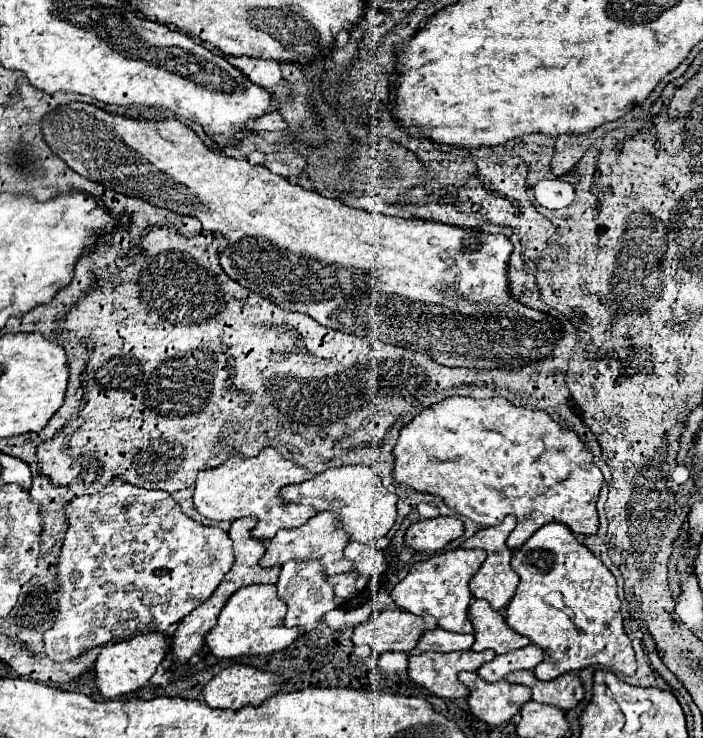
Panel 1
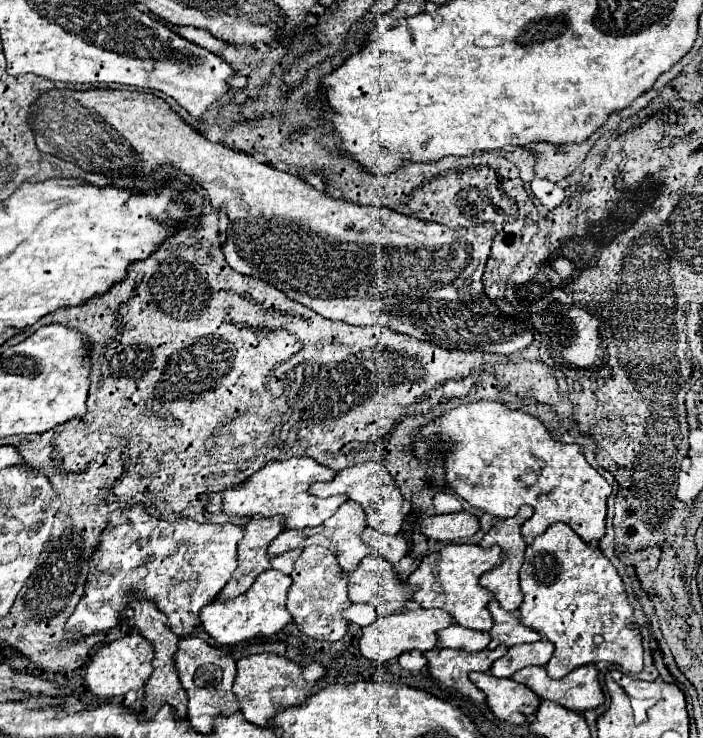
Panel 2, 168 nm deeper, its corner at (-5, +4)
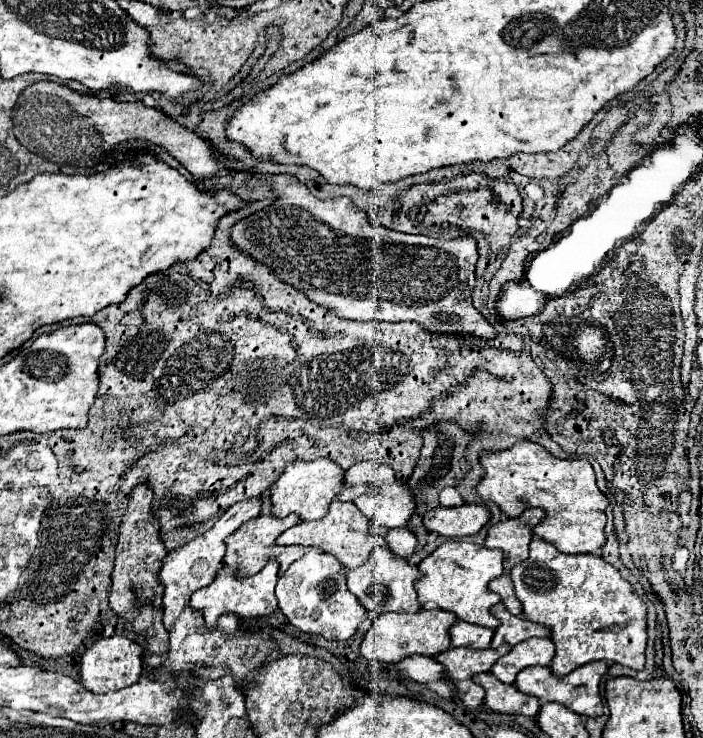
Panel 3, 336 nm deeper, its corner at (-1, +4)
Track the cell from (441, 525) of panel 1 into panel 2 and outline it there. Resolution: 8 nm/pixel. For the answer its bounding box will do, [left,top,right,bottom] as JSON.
[420,512,480,542]

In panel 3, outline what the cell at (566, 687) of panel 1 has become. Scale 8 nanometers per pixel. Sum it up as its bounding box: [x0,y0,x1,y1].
[516,660,608,716]

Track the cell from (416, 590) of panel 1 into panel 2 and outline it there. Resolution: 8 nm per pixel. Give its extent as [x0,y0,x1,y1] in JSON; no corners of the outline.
[406,544,500,630]

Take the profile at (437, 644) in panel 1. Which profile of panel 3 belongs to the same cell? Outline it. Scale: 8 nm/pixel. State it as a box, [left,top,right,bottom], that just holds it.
[450,620,494,648]

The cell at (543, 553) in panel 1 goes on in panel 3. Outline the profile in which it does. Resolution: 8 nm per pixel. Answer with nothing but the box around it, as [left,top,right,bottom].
[512,538,648,676]

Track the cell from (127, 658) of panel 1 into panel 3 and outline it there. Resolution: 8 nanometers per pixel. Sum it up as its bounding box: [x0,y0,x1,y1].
[80,636,144,694]

